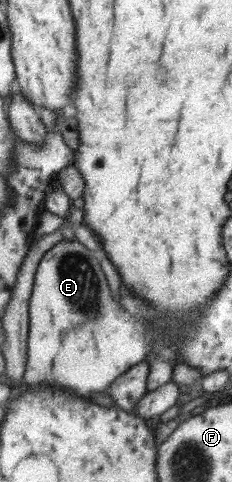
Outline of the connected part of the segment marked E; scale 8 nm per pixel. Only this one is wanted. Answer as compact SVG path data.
M63 239L57 244L53 244L45 254L40 258L38 265L36 266L34 277L32 280L32 289L30 292L30 298L28 300L28 335L26 340L26 367L23 373L22 382L31 386L38 387L55 387L56 389L63 389L69 391L74 395L77 395L79 399L84 401L90 401L89 396L91 394L101 394L106 392L106 388L119 376L122 372L125 372L129 367L141 362L148 355L148 350L153 346L149 346L143 335L143 330L139 328L137 322L133 320L127 320L125 316L117 314L121 312L119 303L113 301L111 294L109 293L109 287L107 287L107 281L103 276L103 272L99 267L100 257L97 253L88 250L81 243L73 240Z

